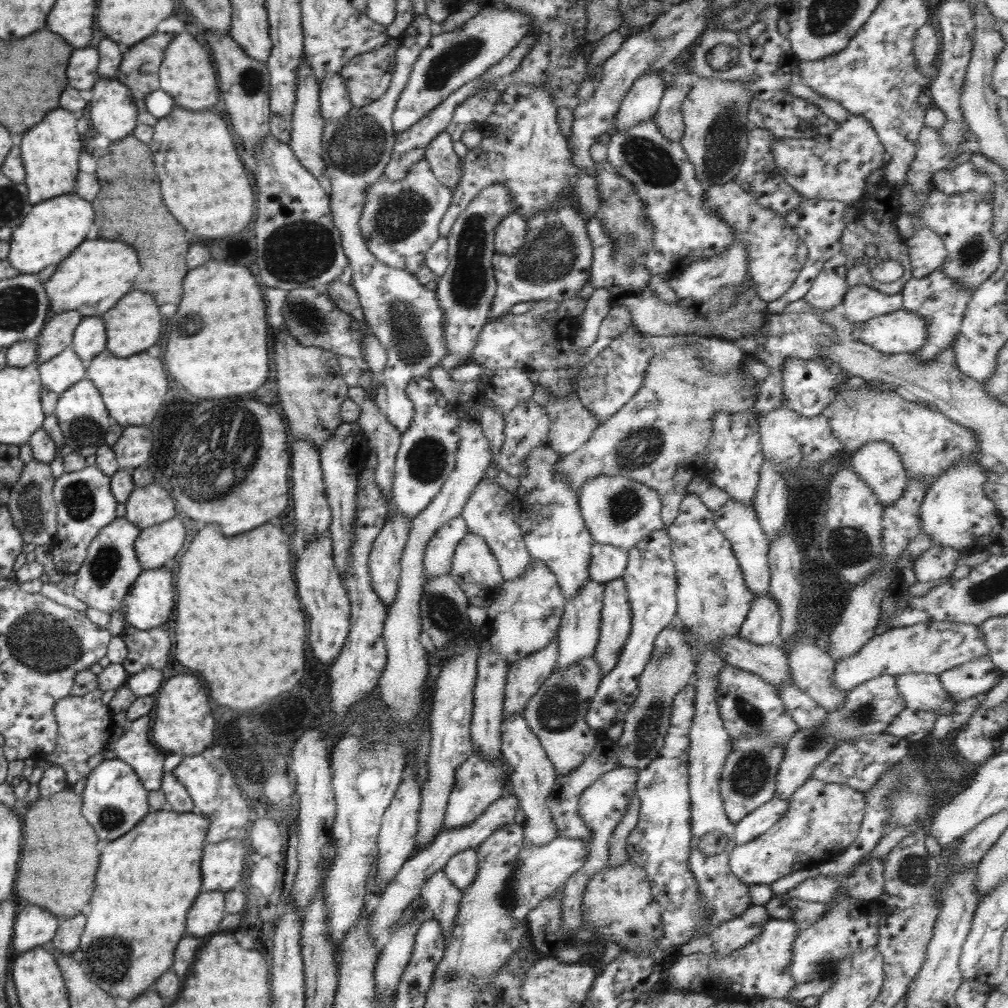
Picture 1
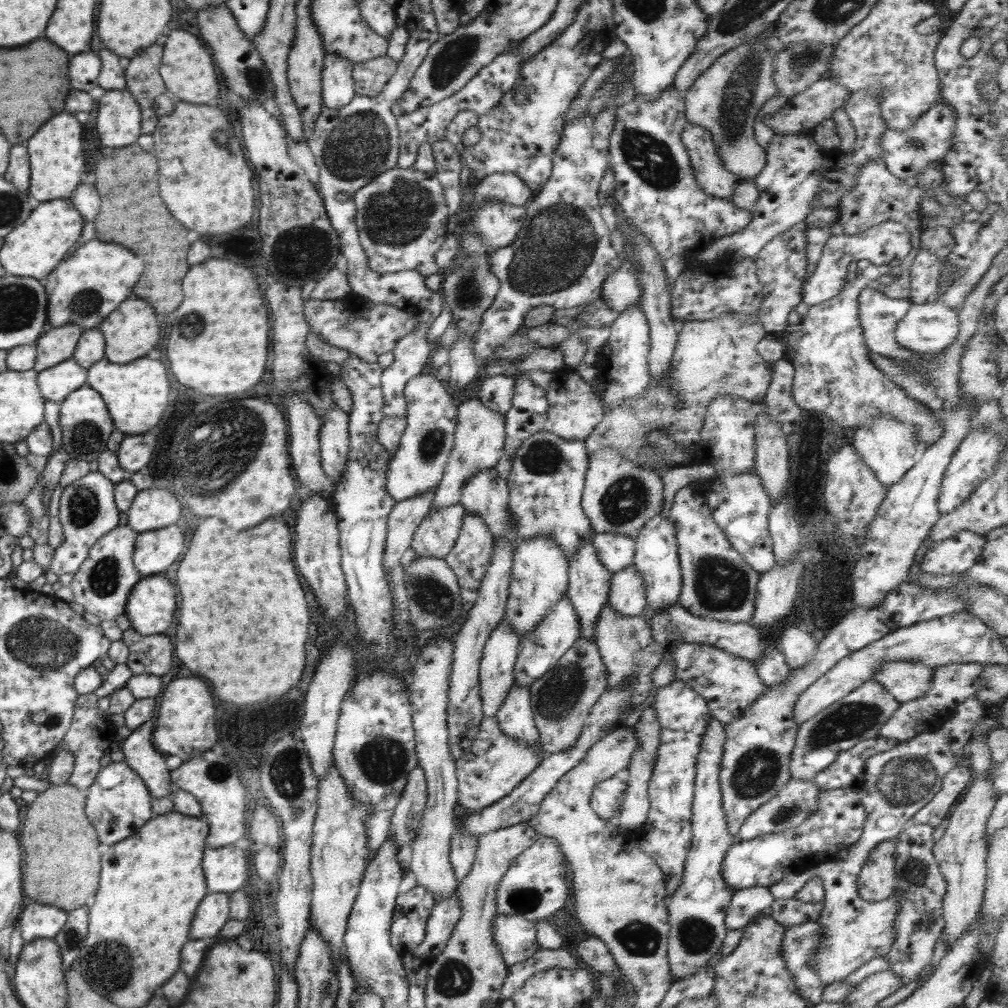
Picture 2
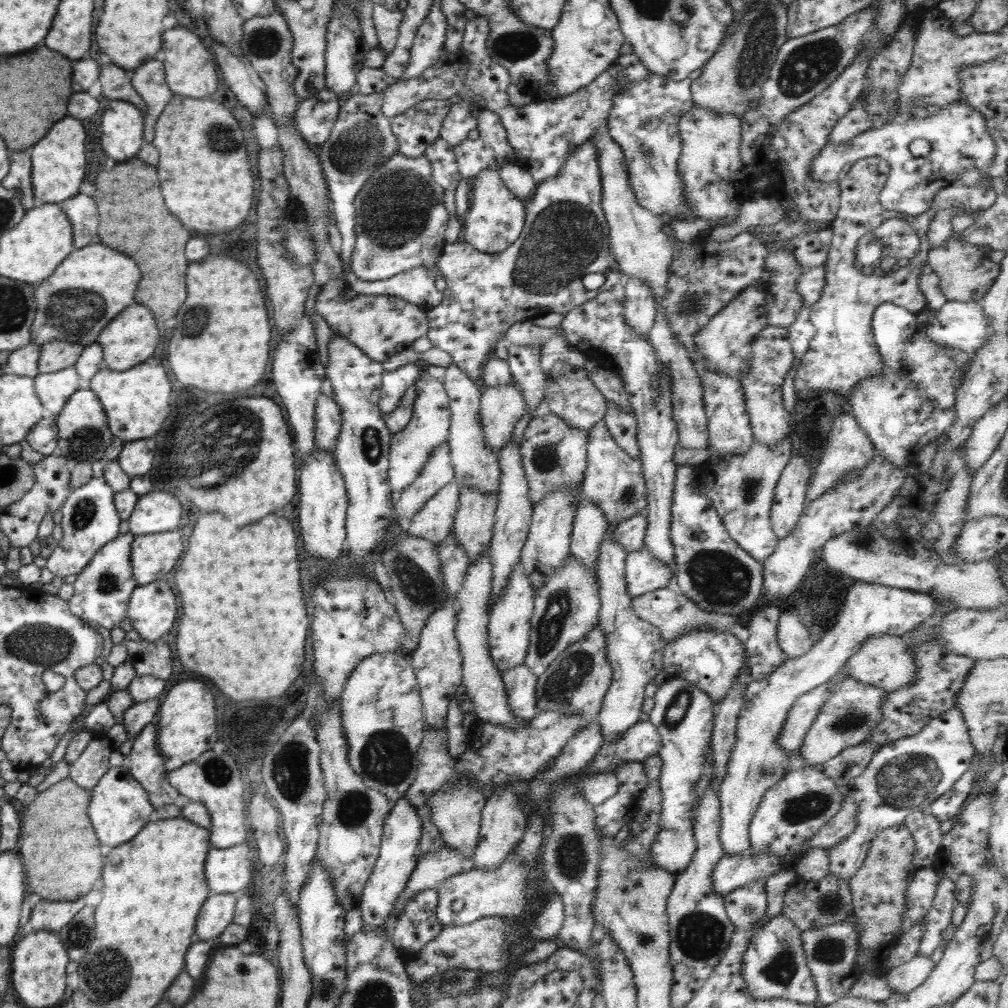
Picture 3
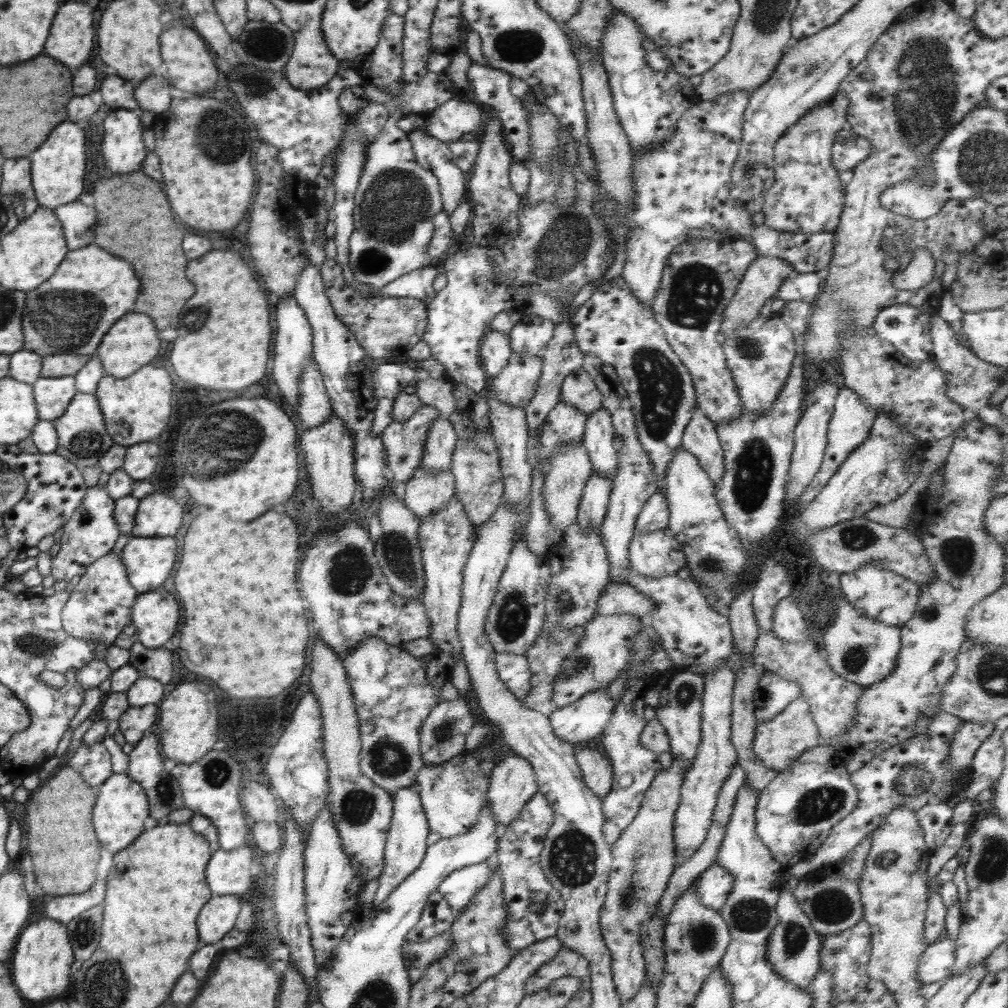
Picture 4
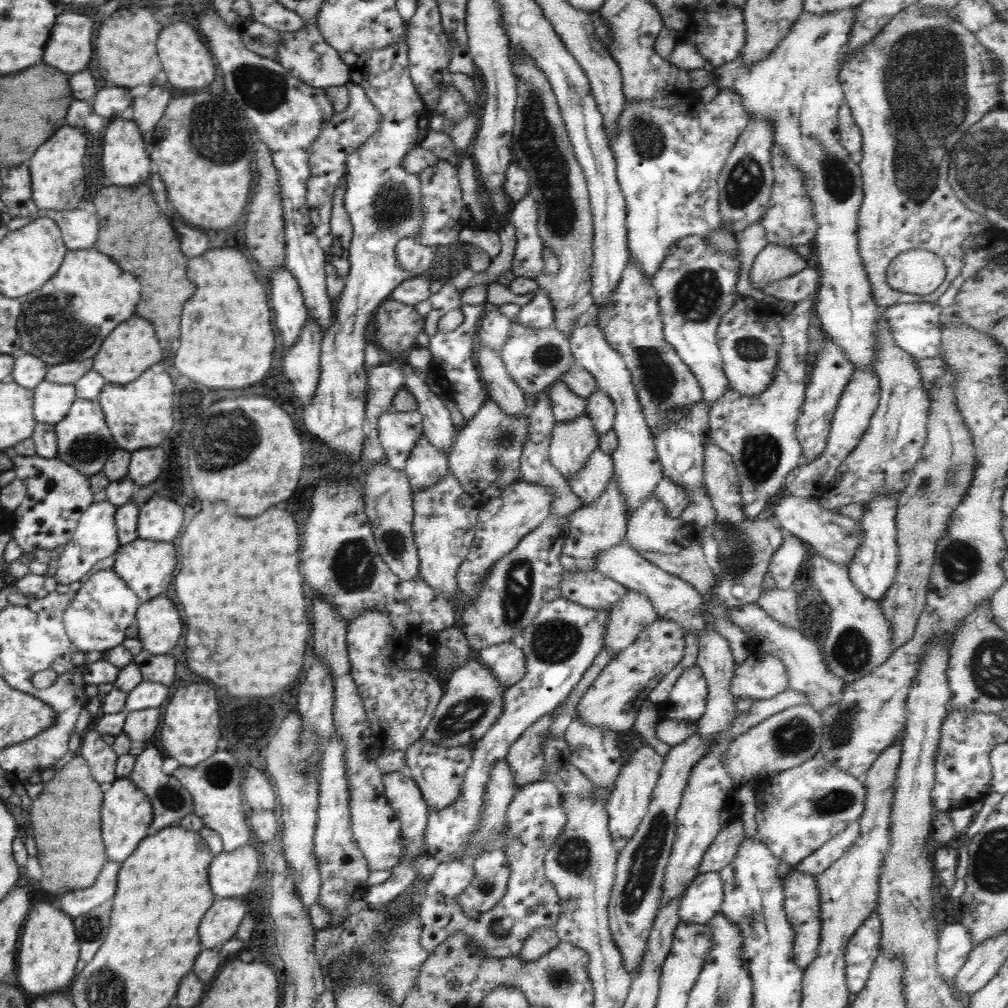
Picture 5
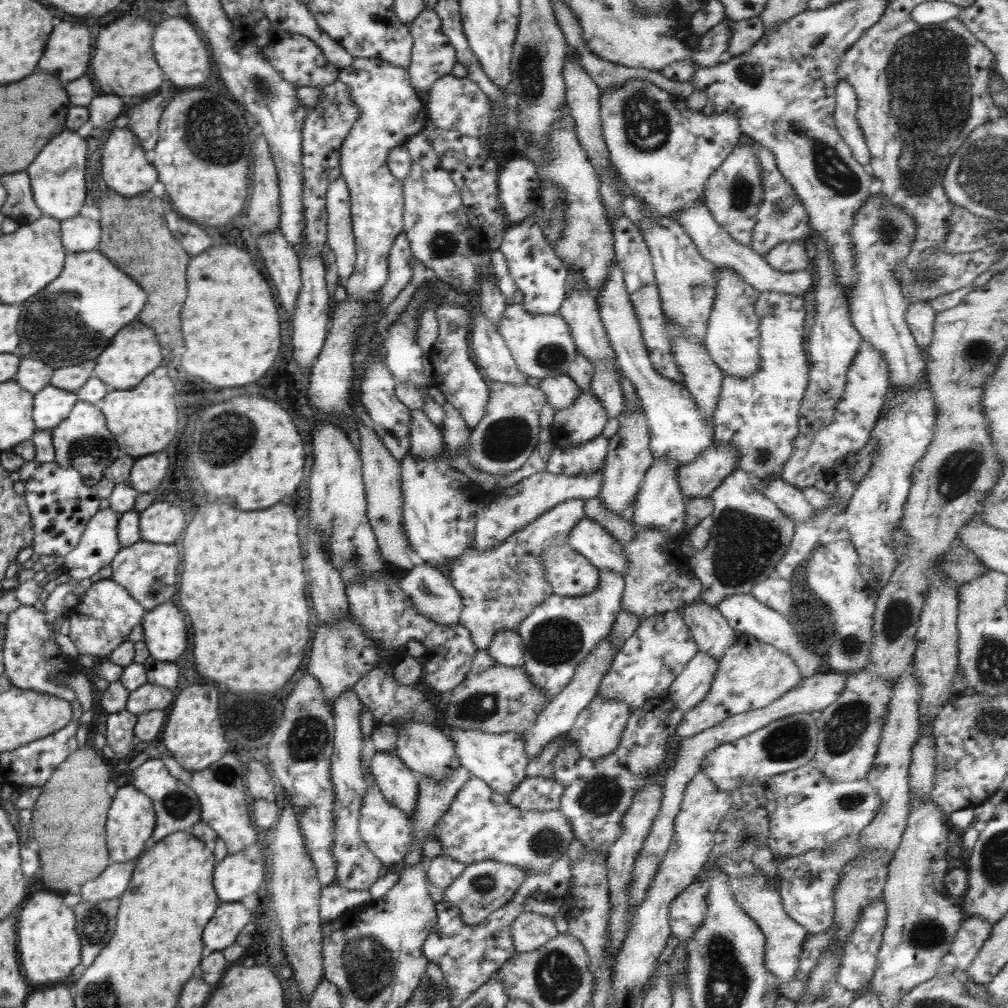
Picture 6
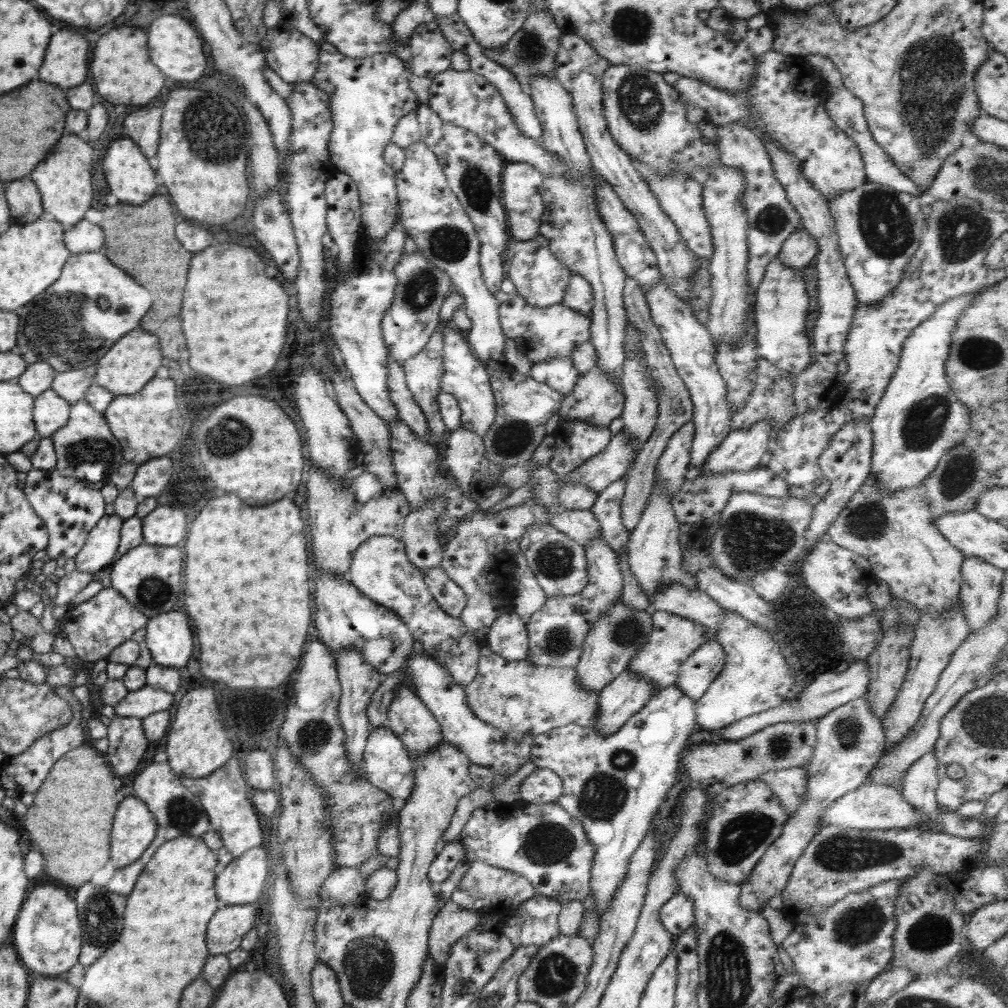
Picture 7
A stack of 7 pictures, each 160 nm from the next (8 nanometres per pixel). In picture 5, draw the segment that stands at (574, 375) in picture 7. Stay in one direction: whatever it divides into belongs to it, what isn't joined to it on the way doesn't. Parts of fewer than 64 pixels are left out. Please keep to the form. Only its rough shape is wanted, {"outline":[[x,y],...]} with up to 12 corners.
{"outline":[[556,381],[549,392],[555,423],[584,415],[587,399]]}

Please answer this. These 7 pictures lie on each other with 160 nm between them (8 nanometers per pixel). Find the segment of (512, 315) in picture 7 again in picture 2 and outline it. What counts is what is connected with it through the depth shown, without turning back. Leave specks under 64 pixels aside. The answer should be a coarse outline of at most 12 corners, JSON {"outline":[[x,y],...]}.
{"outline":[[474,395],[429,511],[458,504],[466,479],[503,456],[506,415]]}

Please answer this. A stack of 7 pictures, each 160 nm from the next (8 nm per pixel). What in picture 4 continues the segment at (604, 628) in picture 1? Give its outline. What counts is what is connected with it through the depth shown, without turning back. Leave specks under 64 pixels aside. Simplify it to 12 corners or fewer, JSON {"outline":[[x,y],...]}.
{"outline":[[636,532],[631,569],[660,578],[681,573],[686,557],[675,534]]}

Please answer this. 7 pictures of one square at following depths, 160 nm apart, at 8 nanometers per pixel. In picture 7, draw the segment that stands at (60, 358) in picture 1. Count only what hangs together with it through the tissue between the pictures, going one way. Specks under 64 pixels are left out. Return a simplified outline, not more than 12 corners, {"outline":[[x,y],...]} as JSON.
{"outline":[[54,390],[34,399],[40,437],[51,437],[69,420],[71,405]]}

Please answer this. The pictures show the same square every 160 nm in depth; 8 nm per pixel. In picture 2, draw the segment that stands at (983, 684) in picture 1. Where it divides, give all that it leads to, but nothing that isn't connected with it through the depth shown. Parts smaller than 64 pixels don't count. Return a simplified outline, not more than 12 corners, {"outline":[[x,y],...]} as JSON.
{"outline":[[985,665],[936,666],[930,690],[899,703],[879,736],[935,731],[979,689]]}

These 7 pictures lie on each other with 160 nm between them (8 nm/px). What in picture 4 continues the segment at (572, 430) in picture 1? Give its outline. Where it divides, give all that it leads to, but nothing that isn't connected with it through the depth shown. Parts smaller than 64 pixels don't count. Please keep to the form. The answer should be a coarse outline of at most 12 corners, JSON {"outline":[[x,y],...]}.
{"outline":[[579,369],[564,378],[560,399],[588,416],[604,398]]}

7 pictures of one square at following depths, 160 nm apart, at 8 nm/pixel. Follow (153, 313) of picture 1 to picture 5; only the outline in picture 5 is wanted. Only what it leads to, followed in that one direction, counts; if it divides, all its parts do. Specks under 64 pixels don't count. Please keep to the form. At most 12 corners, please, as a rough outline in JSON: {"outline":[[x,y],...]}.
{"outline":[[132,316],[102,342],[94,372],[137,380],[162,358],[155,328]]}

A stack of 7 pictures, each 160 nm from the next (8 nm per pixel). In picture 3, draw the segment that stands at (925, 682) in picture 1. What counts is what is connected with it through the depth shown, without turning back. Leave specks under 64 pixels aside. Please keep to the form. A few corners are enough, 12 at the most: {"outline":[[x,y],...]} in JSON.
{"outline":[[867,638],[842,673],[885,692],[917,678],[907,642]]}

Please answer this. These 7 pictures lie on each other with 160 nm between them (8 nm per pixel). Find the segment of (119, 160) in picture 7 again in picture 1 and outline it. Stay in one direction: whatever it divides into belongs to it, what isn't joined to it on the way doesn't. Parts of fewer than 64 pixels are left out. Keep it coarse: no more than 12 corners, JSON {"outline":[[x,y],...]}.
{"outline":[[115,78],[92,87],[90,122],[110,141],[139,123],[131,90]]}

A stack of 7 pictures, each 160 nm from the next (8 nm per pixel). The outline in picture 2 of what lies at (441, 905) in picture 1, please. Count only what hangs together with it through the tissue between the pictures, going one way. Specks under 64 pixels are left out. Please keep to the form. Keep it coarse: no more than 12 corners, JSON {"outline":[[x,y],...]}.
{"outline":[[430,639],[413,666],[415,751],[428,798],[410,871],[435,901],[450,863],[458,810],[448,687],[454,645]]}

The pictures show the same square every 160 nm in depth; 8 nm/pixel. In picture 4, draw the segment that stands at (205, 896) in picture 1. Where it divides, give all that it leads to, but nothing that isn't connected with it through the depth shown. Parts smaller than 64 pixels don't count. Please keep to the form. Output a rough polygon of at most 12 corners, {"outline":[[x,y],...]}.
{"outline":[[212,896],[198,916],[202,942],[234,928],[240,897]]}

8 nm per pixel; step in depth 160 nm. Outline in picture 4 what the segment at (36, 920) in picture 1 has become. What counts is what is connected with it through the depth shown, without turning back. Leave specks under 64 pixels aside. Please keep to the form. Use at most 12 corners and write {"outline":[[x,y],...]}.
{"outline":[[106,882],[50,900],[41,917],[62,924],[104,902]]}

